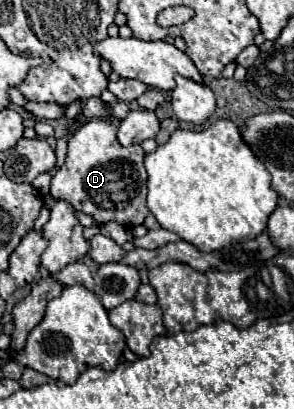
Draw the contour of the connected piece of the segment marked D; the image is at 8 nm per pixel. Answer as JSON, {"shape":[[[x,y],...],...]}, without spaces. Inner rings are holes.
{"shape":[[[91,118],[87,124],[75,130],[75,134],[67,142],[67,160],[59,168],[59,172],[51,178],[51,196],[59,200],[67,200],[75,210],[81,210],[89,214],[99,226],[107,222],[117,222],[121,226],[139,226],[143,224],[145,216],[149,214],[145,206],[145,194],[147,194],[147,172],[143,166],[143,150],[141,146],[121,146],[117,140],[117,128],[111,120],[103,118]]]}

